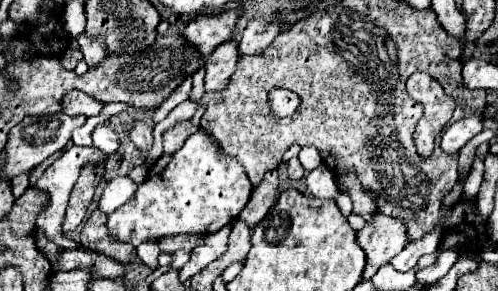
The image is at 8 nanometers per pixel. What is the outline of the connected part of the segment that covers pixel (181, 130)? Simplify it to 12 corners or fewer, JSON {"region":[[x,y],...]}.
{"region":[[182,120],[162,134],[166,154],[174,154],[200,126]]}

